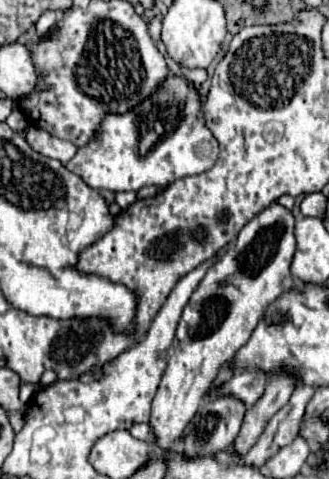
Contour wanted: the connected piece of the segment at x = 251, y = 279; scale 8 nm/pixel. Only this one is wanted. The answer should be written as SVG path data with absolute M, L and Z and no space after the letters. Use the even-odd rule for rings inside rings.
M271 203L271 207L265 207L239 231L237 241L227 245L221 259L209 267L187 301L167 357L167 367L151 403L149 427L155 431L155 445L161 449L177 449L185 425L197 413L219 369L247 343L265 309L283 291L295 287L289 271L295 253L293 223L291 211L283 205Z

